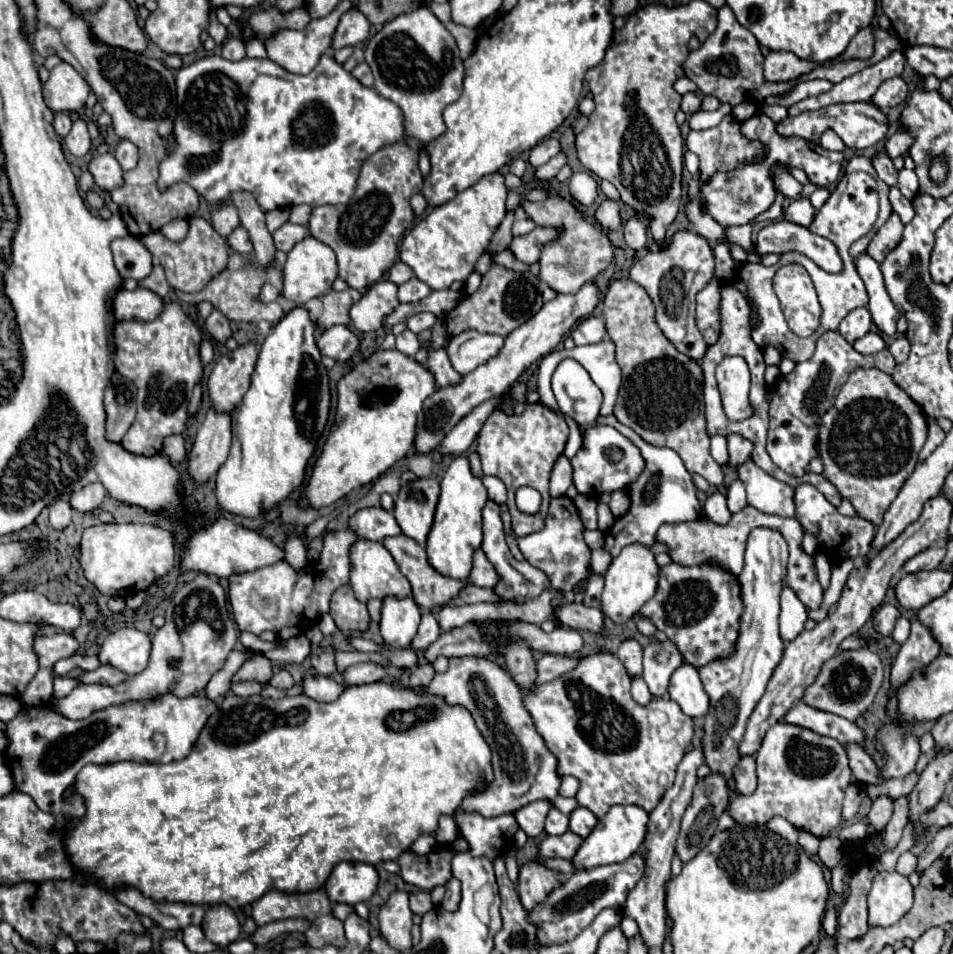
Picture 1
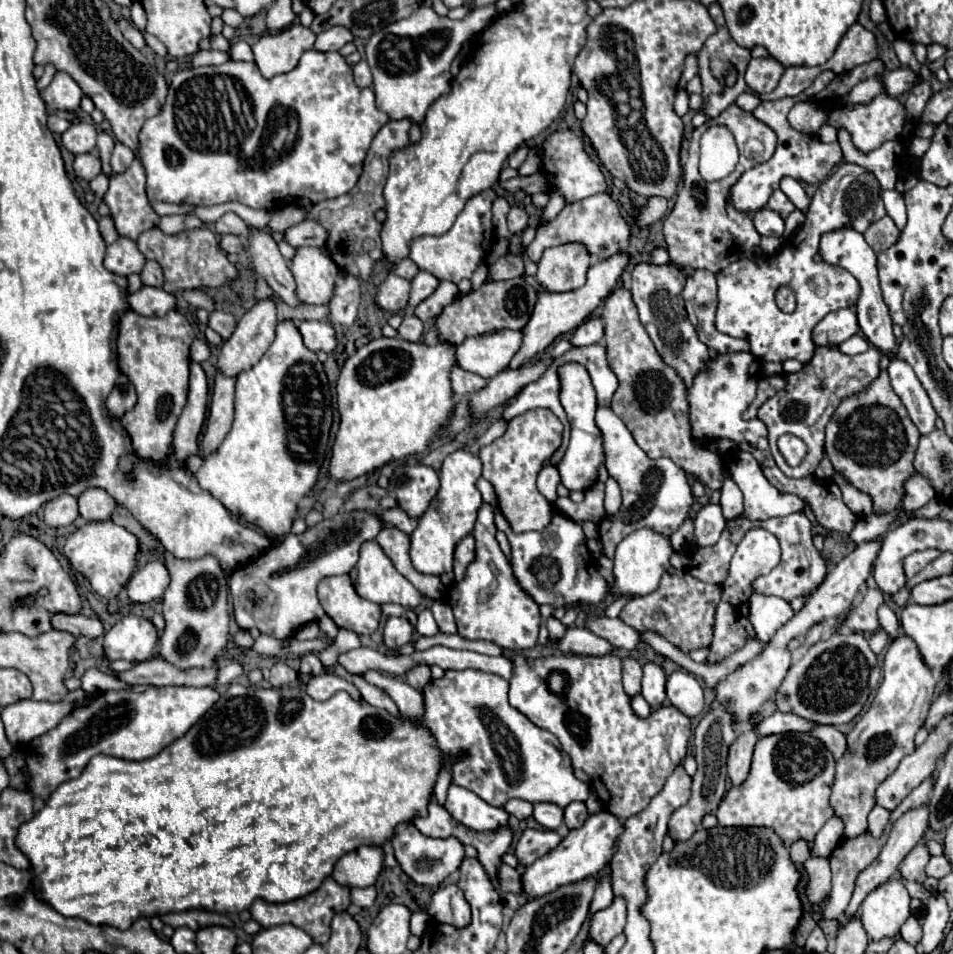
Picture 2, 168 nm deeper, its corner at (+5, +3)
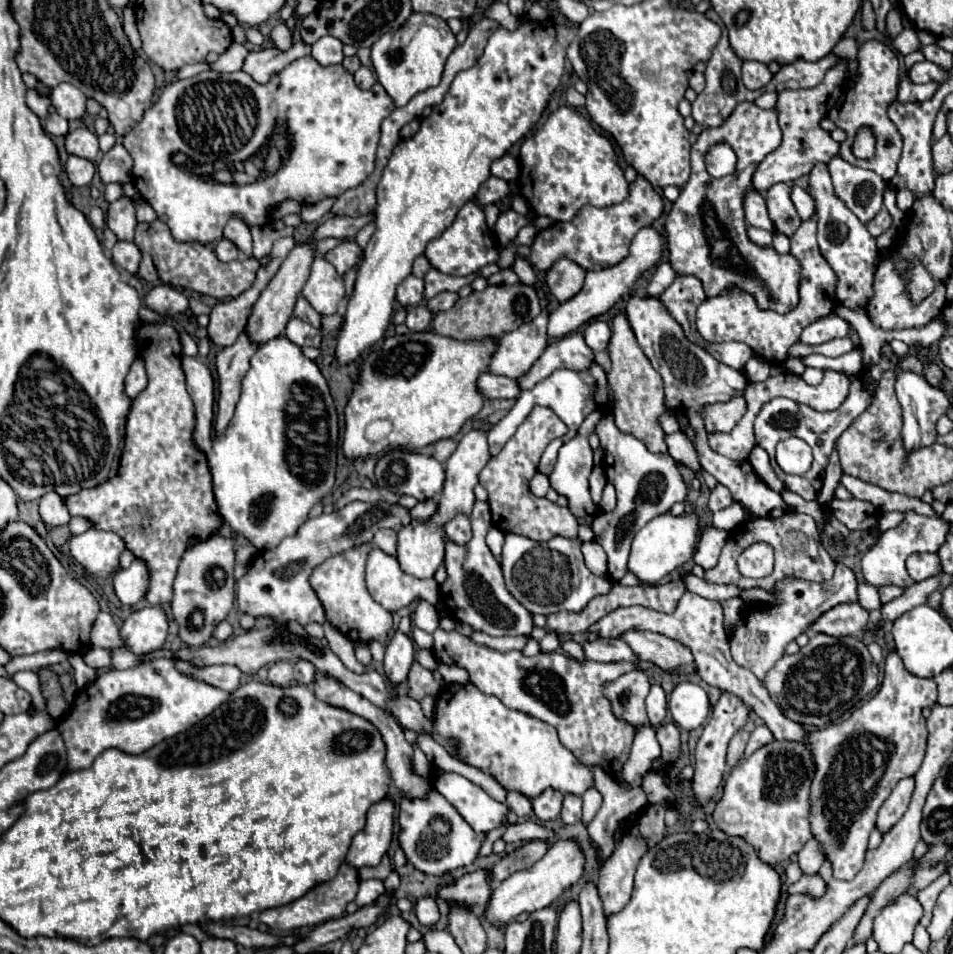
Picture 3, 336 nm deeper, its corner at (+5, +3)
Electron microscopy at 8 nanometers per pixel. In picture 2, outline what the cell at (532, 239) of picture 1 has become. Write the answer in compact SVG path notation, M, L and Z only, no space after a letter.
M596 194L596 196L590 196L586 200L566 204L556 220L540 226L536 232L536 238L532 240L532 244L528 244L526 254L532 262L538 262L546 248L570 244L570 242L580 242L586 246L586 250L592 256L606 260L606 258L628 248L630 236L632 236L632 226L634 226L634 222L622 214L620 204L614 202L614 198L610 194Z

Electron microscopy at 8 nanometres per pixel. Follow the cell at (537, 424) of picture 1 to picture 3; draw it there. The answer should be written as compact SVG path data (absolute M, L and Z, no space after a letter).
M538 406L530 416L518 426L516 434L506 442L506 446L488 460L480 472L480 484L488 490L488 504L492 510L494 526L502 532L514 532L530 536L532 540L548 540L550 536L578 536L578 520L568 508L562 508L548 498L538 498L530 492L530 480L538 472L538 462L546 446L554 438L562 438L568 432L566 424L544 406Z

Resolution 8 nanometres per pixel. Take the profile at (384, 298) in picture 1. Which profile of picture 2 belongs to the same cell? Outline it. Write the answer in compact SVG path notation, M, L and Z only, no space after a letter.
M390 272L388 278L382 282L382 286L378 288L376 304L384 310L398 312L408 306L408 298L410 298L410 280Z

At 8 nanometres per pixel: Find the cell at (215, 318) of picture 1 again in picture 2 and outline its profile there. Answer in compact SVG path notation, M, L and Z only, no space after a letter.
M214 310L214 312L210 314L208 326L210 326L214 332L218 332L218 334L222 336L222 340L228 340L228 338L232 336L234 328L236 328L236 320L234 320L234 316L232 316L230 312Z

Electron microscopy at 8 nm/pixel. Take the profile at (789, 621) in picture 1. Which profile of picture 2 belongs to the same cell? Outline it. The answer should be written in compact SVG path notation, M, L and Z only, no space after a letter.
M764 594L750 596L750 622L760 642L770 640L774 632L782 628L792 616L794 616L794 610L782 598L764 596Z

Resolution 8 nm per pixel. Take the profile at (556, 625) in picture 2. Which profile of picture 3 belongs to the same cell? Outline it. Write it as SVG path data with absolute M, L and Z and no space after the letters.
M566 640L566 642L562 642L562 650L564 650L566 654L570 654L572 658L576 658L576 660L584 660L582 646L580 646L578 642L574 642L574 640Z

